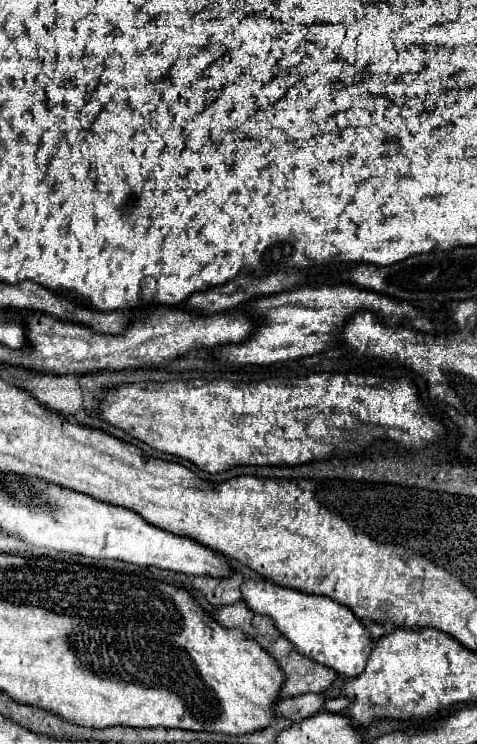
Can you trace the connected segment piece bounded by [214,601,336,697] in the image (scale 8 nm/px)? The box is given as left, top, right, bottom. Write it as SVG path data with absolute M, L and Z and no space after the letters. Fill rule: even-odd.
M238 601L238 603L232 603L232 605L226 605L226 607L222 607L220 611L216 611L214 613L214 619L220 623L220 625L224 625L224 627L238 627L238 629L242 629L246 635L250 635L252 639L256 639L276 661L278 661L278 665L284 669L284 673L286 673L286 683L284 683L284 687L282 687L282 697L294 697L294 695L304 695L304 693L322 693L322 691L326 691L330 685L332 685L332 681L336 679L336 671L334 669L330 669L330 667L324 667L324 665L320 665L320 663L316 663L316 661L310 661L308 657L304 657L304 655L300 655L298 653L298 649L274 627L274 623L270 621L270 617L264 617L264 615L260 615L260 613L254 613L244 601Z

